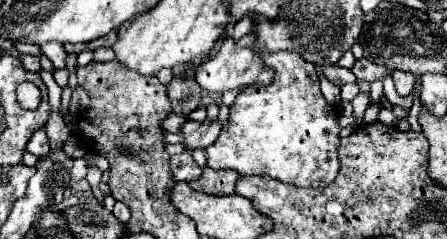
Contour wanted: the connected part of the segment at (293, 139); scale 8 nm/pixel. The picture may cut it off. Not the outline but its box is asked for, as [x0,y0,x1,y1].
[208,51,340,187]

